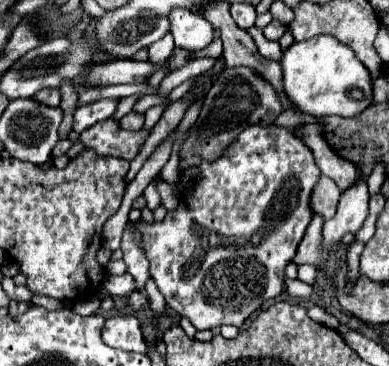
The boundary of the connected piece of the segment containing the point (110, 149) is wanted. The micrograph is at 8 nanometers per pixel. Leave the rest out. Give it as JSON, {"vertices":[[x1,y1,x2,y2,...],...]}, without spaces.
{"vertices":[[108,118,84,130,80,134,80,140,86,144,86,148,92,148,102,156,116,156,116,158,132,160,140,152,148,136,150,136,150,130,128,132,128,130,122,130,116,120]]}

